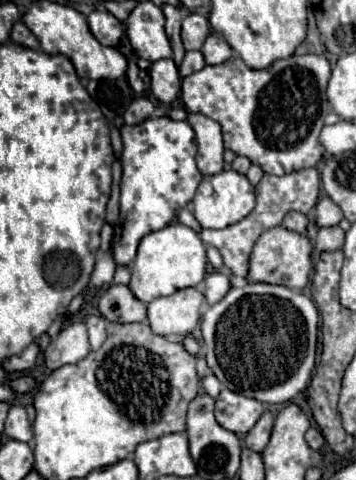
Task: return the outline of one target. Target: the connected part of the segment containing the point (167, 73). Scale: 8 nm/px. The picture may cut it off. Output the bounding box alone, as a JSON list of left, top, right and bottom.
[151,58,181,104]

